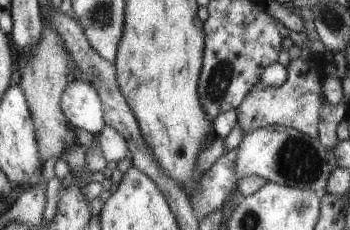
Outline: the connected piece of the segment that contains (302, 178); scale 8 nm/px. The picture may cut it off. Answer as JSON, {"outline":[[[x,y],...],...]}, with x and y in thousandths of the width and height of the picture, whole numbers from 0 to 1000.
{"outline":[[[769,543],[700,583],[680,643],[669,713],[674,809],[697,765],[740,761],[769,796],[929,839],[937,774],[954,735],[934,700],[934,657],[911,600],[866,583],[860,570],[809,543]]]}

